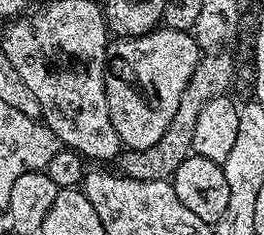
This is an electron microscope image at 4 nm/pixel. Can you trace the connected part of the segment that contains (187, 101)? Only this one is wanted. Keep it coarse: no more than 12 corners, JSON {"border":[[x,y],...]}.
{"border":[[202,54],[155,145],[122,150],[120,174],[172,180],[193,154],[203,105],[230,90],[233,59]]}

